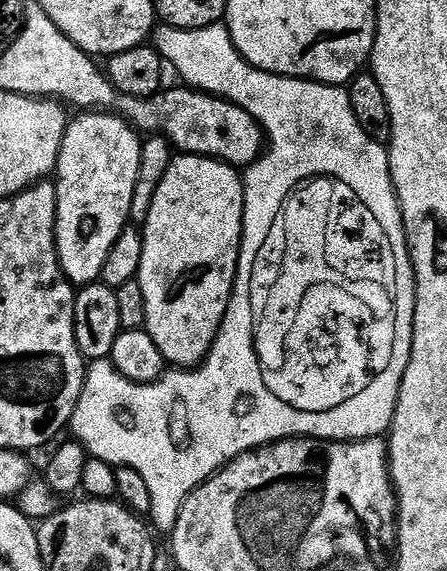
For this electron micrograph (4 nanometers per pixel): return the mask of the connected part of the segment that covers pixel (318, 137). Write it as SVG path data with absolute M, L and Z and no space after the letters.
M222 21L200 29L159 26L152 36L152 45L162 55L169 70L171 67L187 88L221 97L250 114L262 126L268 144L268 150L244 171L246 200L238 272L226 316L222 319L222 327L214 338L214 344L210 346L210 354L201 365L193 369L167 370L154 383L134 383L131 379L125 379L109 358L93 360L86 368L86 380L68 424L69 430L74 430L73 438L93 458L114 469L130 468L143 478L151 499L149 518L154 518L155 525L163 533L169 533L174 530L182 502L227 463L247 455L249 451L268 447L282 439L301 437L349 443L360 439L377 439L389 432L400 393L400 381L404 377L404 369L408 369L414 336L414 266L410 264L410 251L406 248L406 230L402 224L402 210L398 207L398 194L394 192L394 182L390 176L387 148L379 140L364 133L356 121L356 113L352 113L350 92L345 86L315 83L313 79L289 79L286 75L273 75L253 67L236 49L230 39L230 30Z

